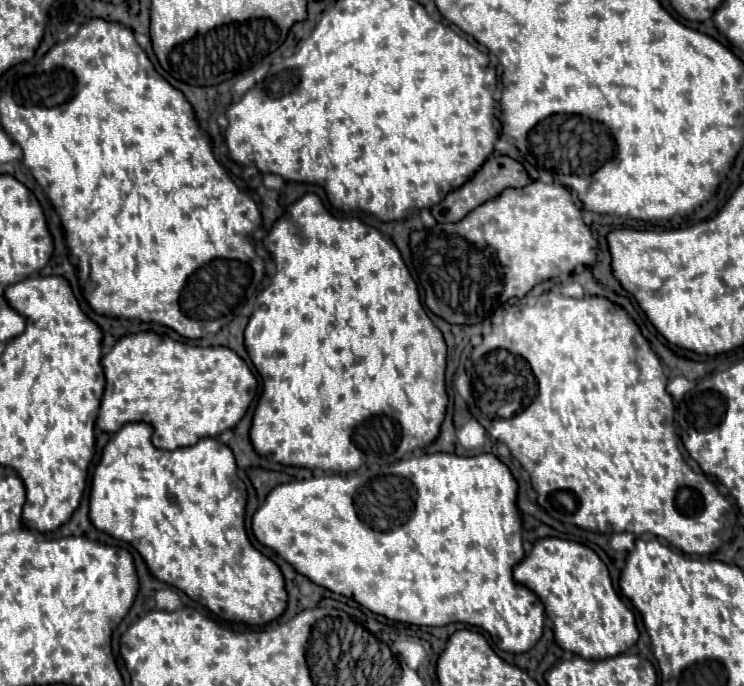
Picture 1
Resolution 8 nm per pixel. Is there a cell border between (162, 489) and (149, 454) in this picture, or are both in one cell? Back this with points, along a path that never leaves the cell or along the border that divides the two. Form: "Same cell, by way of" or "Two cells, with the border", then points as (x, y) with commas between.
Same cell, by way of (157, 468), (147, 462)

